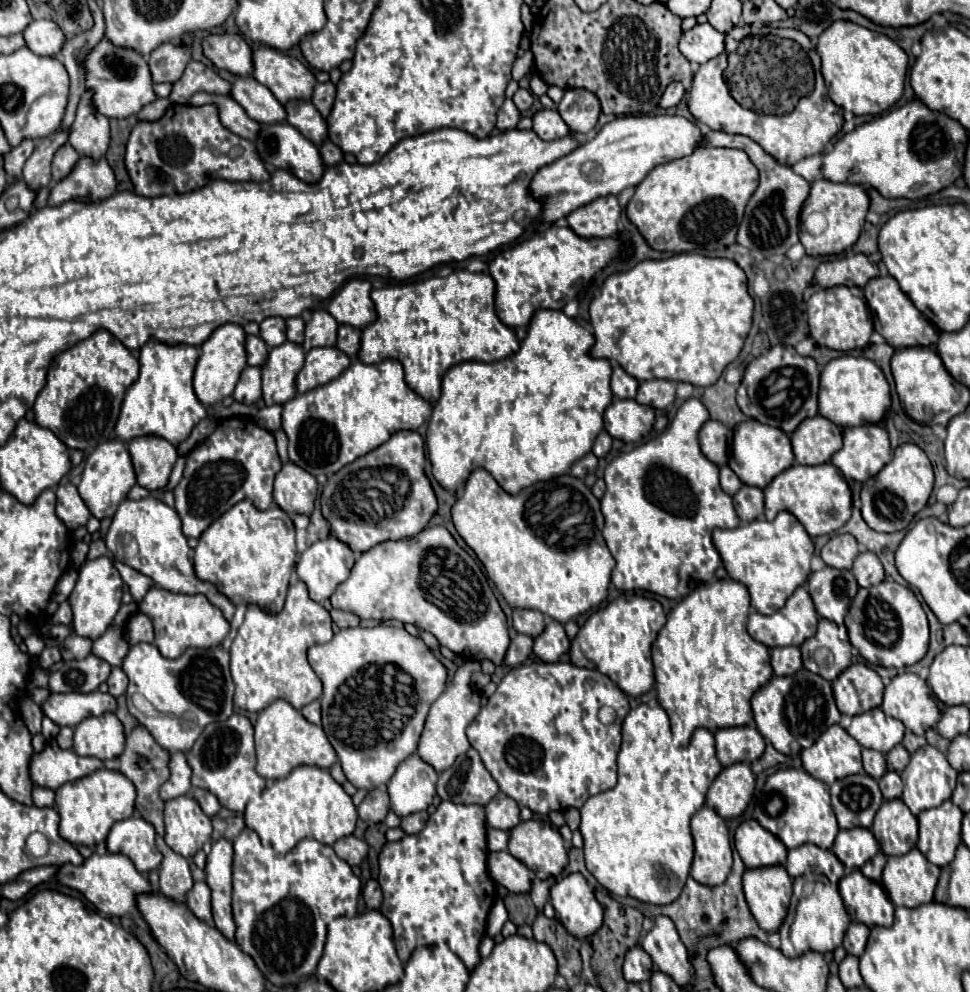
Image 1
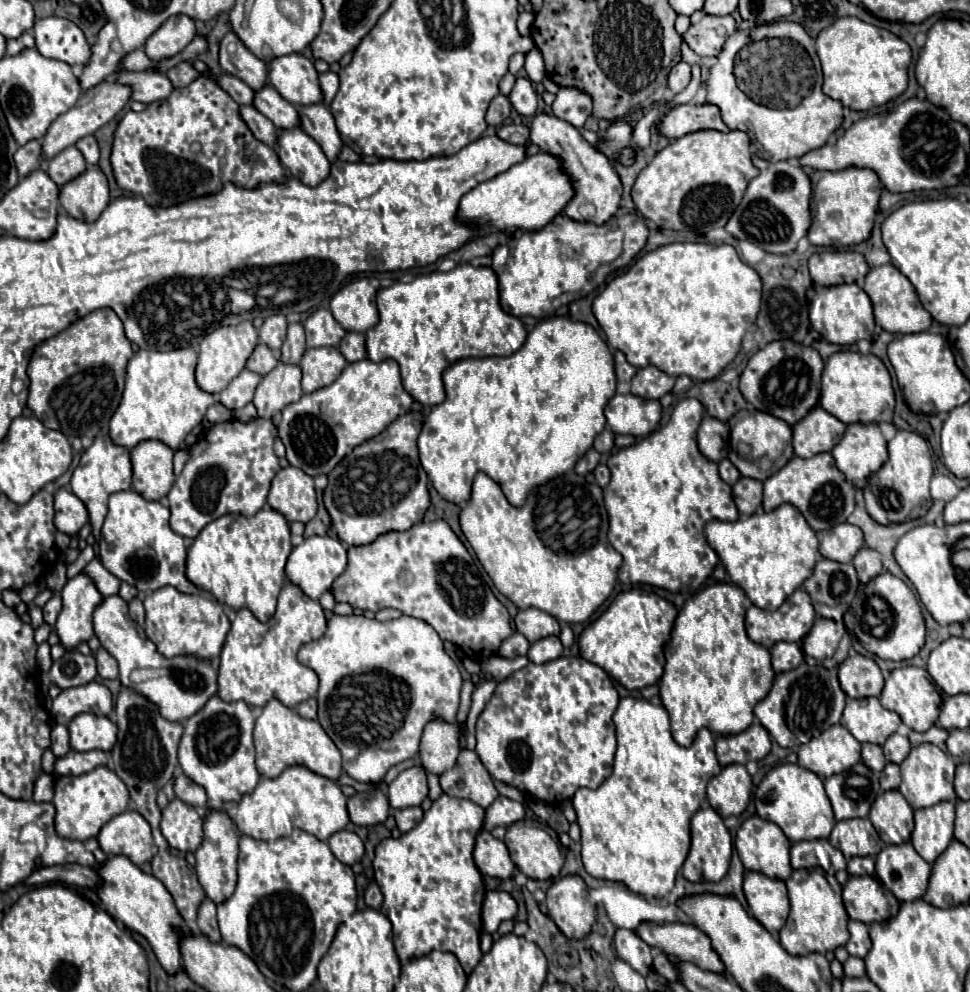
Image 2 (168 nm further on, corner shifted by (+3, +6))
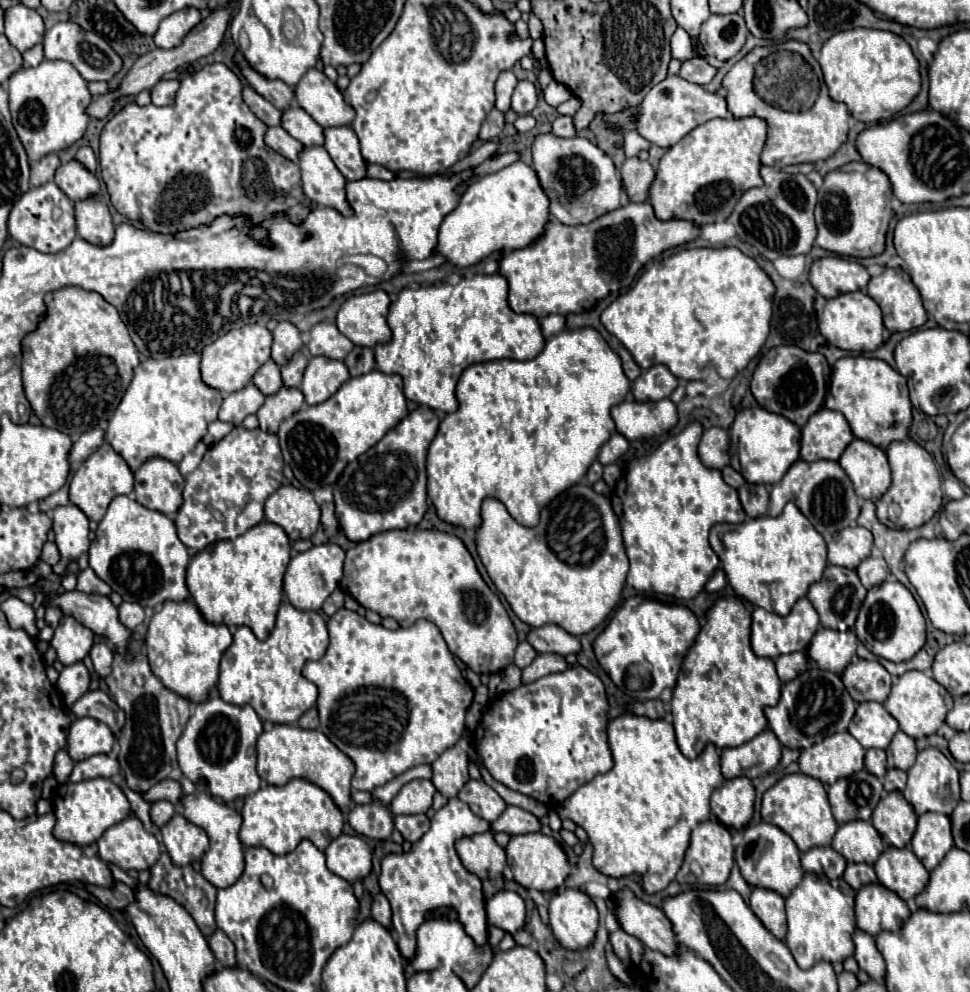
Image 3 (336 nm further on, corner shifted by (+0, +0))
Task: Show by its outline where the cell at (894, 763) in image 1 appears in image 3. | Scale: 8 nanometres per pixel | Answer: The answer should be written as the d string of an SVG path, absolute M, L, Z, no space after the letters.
M896 732L890 746L886 748L886 754L888 754L888 764L892 762L894 768L908 770L916 758L916 744L908 734Z

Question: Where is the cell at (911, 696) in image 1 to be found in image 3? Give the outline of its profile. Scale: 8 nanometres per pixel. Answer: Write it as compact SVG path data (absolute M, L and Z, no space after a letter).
M910 670L892 684L892 690L884 702L884 708L890 712L890 716L898 720L900 730L906 732L910 738L922 738L922 736L934 734L942 726L948 714L946 702L942 698L942 686L932 676L920 670Z

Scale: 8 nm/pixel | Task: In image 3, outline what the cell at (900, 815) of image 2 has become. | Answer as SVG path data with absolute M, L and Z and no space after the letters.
M888 792L874 808L872 824L886 846L906 848L916 830L916 814L900 792Z

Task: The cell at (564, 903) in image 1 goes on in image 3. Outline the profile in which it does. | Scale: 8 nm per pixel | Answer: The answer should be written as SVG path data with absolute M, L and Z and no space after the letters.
M564 888L552 896L548 910L550 928L564 948L580 950L594 940L598 912L588 894L574 888Z

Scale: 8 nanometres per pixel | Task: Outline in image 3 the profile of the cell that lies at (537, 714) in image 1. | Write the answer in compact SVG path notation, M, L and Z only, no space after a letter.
M580 664L568 666L564 672L548 674L530 684L522 684L512 692L498 694L474 730L474 748L482 756L484 766L496 782L510 790L522 792L548 808L556 808L594 776L612 770L614 760L606 730L608 708L610 706L602 680Z

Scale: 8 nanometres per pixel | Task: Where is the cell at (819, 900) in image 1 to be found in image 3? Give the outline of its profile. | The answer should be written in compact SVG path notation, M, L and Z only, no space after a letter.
M804 874L802 882L786 898L788 934L786 946L790 948L800 968L810 968L820 960L844 962L854 954L852 934L856 930L854 901L856 891L845 881L844 886L836 882L836 888L818 874Z

